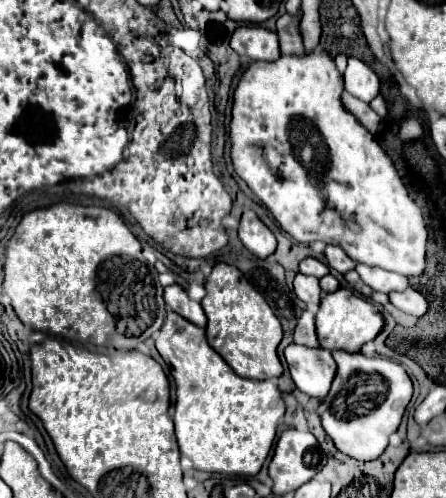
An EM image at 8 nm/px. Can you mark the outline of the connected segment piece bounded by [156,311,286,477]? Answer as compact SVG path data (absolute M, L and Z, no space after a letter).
M168 311L166 315L166 321L156 339L156 349L162 355L162 359L170 363L172 377L176 381L174 425L182 455L186 455L198 471L254 477L262 469L272 441L276 437L278 421L286 413L286 403L282 401L278 385L274 381L254 381L236 375L230 369L230 365L226 365L226 361L208 345L204 329L182 319L174 311Z

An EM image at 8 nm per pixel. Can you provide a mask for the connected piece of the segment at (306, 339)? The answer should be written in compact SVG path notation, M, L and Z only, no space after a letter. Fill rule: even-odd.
M302 311L298 325L294 329L294 343L308 345L308 347L318 347L316 339L316 327L314 327L314 315L310 311Z

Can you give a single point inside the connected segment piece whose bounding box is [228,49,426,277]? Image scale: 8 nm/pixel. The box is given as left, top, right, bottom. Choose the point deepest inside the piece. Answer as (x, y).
(323, 176)

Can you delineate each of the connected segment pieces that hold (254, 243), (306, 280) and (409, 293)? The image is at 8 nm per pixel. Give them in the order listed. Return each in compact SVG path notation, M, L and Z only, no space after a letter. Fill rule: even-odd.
M246 211L242 215L240 221L240 229L238 229L238 237L242 241L242 245L256 255L258 259L266 259L268 255L274 253L276 249L276 237L272 235L272 231L256 217L254 211Z
M298 273L296 279L294 279L294 293L296 293L296 297L298 297L300 301L318 305L318 303L320 303L322 289L320 289L320 285L318 285L318 279Z
M408 287L404 291L392 291L392 293L388 293L388 297L390 297L390 303L394 307L398 307L398 309L410 313L410 315L416 315L416 317L424 315L426 309L428 309L426 299L412 287Z

